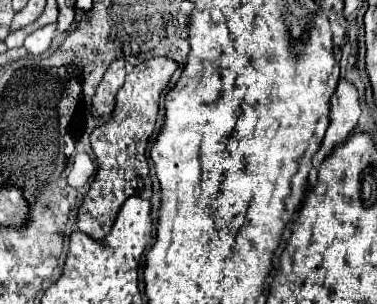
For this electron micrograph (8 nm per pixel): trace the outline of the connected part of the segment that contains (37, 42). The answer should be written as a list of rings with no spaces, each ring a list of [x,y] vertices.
[[[45,25],[41,29],[37,29],[35,33],[31,33],[27,39],[25,39],[25,49],[33,55],[41,55],[49,49],[53,37],[55,37],[55,31],[57,27],[55,25]]]

